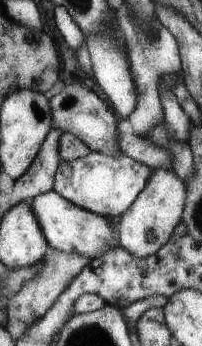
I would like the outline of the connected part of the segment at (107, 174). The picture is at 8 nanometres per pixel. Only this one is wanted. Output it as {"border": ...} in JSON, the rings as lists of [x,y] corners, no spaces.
{"border":[[[114,148],[110,154],[90,152],[78,160],[60,162],[58,170],[54,174],[52,190],[58,196],[62,196],[64,200],[68,200],[70,204],[74,204],[90,214],[96,214],[102,218],[118,216],[118,214],[122,216],[122,212],[126,212],[126,208],[142,194],[142,190],[146,188],[146,182],[150,180],[152,174],[154,174],[154,170],[150,166],[124,156],[118,148]]]}

